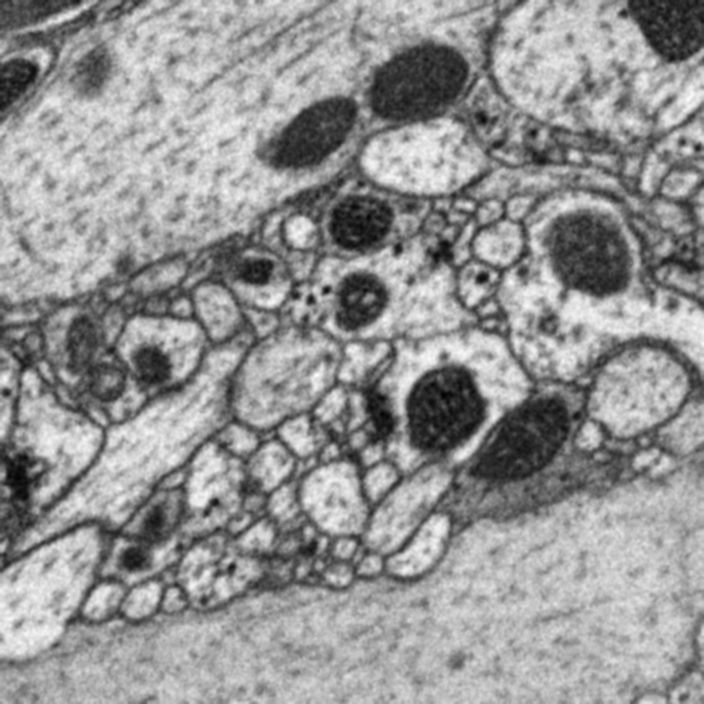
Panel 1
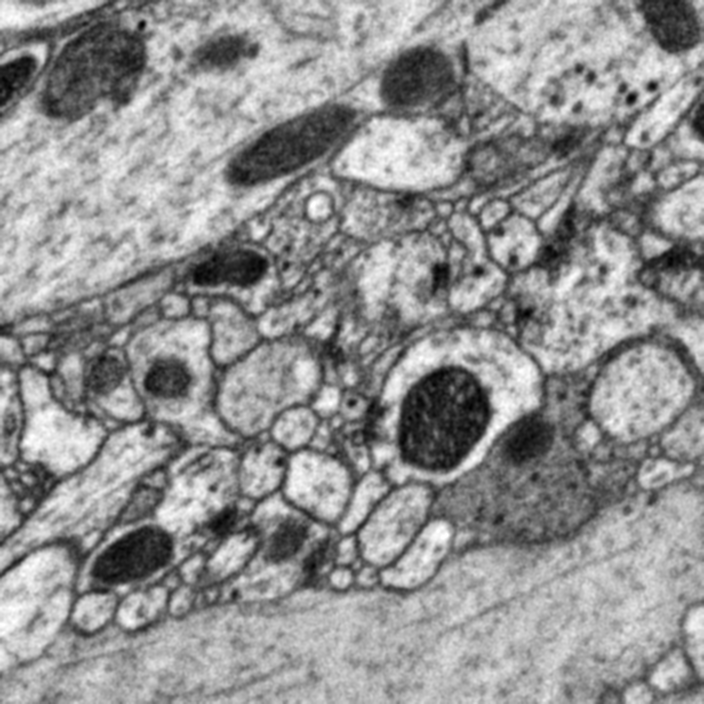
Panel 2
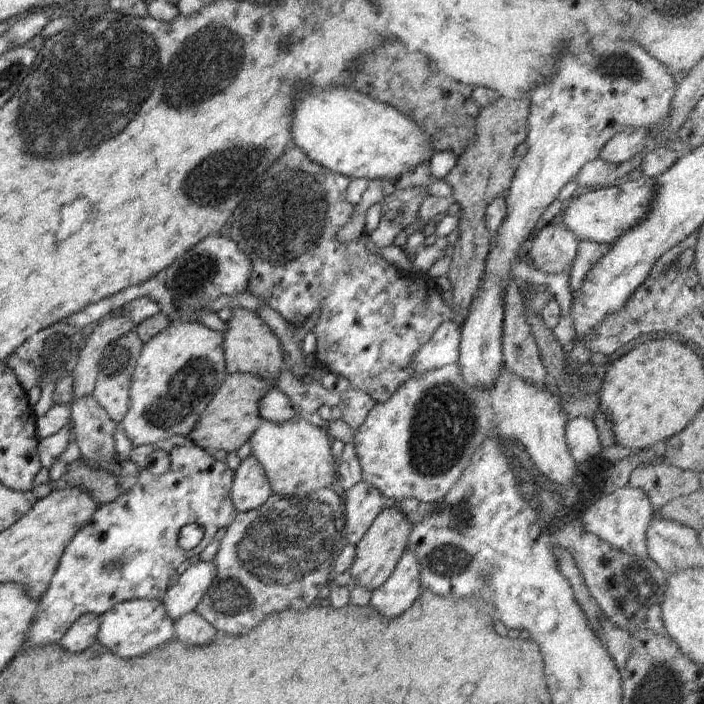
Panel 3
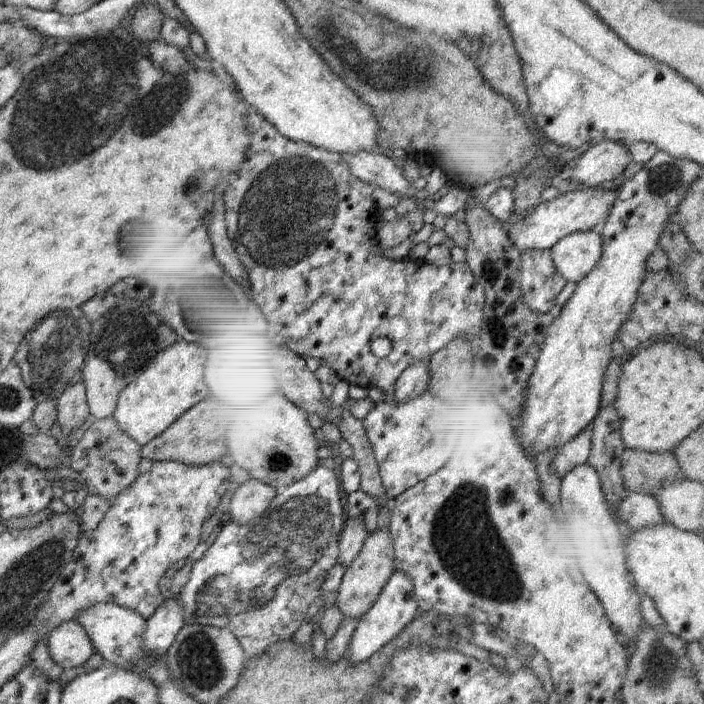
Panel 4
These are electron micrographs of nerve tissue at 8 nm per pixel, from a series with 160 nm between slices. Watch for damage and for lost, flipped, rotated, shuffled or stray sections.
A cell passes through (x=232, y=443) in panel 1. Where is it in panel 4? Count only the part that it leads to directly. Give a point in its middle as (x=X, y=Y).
(x=176, y=380)

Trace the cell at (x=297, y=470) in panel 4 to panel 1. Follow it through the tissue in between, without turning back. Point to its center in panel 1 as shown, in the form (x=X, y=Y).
(x=332, y=495)

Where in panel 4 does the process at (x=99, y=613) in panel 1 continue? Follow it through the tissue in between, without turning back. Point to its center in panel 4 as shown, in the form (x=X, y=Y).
(x=70, y=646)

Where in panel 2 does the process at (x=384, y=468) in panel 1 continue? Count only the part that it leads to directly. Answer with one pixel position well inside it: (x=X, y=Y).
(x=369, y=491)

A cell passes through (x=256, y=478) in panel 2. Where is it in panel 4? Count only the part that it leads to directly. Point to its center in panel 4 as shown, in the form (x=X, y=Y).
(x=252, y=498)

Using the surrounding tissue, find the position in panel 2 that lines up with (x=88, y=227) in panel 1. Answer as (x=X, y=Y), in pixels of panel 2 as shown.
(x=88, y=227)

